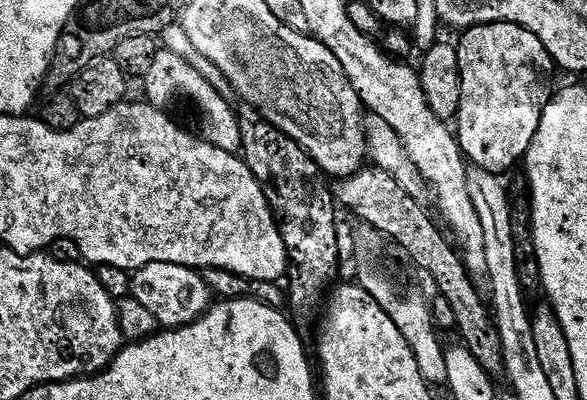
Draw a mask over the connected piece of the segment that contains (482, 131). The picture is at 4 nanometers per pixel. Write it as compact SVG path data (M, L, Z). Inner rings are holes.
M492 22L491 24L483 24L482 26L471 26L468 30L460 35L461 43L456 43L458 52L458 68L461 73L461 92L462 98L459 104L457 116L455 119L455 135L458 145L461 146L461 152L474 167L485 169L491 174L498 176L504 175L504 170L509 170L513 165L520 163L525 157L525 153L529 151L531 140L535 140L535 132L539 132L539 120L543 116L545 106L549 103L553 86L553 70L555 71L555 63L552 56L547 52L547 48L543 48L543 44L539 40L539 36L535 36L531 32L527 32L527 28L516 26L510 22Z

